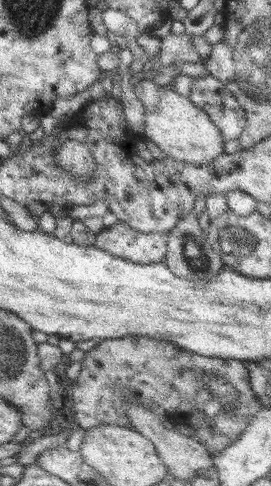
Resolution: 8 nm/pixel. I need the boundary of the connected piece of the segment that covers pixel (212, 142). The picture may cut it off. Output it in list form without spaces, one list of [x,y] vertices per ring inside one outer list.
[[[171,85],[162,87],[160,92],[160,110],[146,113],[144,136],[156,143],[166,155],[195,165],[215,161],[228,153],[223,130],[191,97],[179,94]]]

